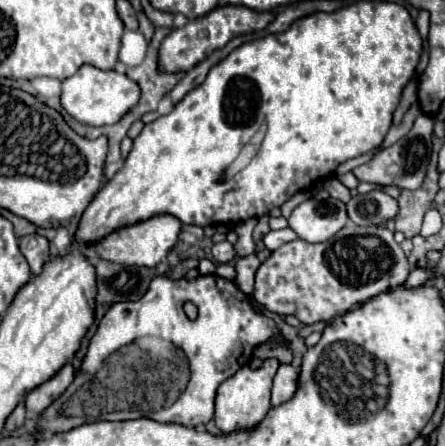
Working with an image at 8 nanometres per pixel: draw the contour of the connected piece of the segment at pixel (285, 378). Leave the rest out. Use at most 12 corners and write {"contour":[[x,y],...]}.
{"contour":[[282,364],[274,376],[272,406],[298,390],[298,372]]}

